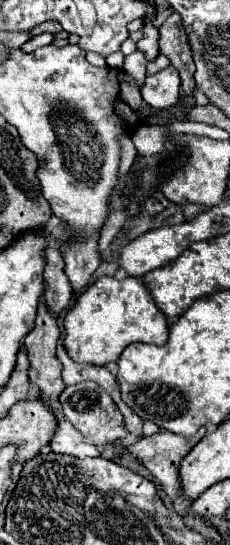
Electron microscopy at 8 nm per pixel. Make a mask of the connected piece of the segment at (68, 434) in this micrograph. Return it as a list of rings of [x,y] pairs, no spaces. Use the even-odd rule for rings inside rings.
[[[53,407],[53,411],[57,411],[57,419],[59,421],[59,429],[53,437],[53,441],[49,443],[51,451],[53,453],[63,453],[63,455],[71,455],[71,457],[79,457],[79,459],[85,459],[85,457],[99,457],[99,449],[95,445],[89,445],[85,441],[85,437],[73,429],[73,425],[69,425],[69,421],[63,419],[63,413],[61,409]]]

